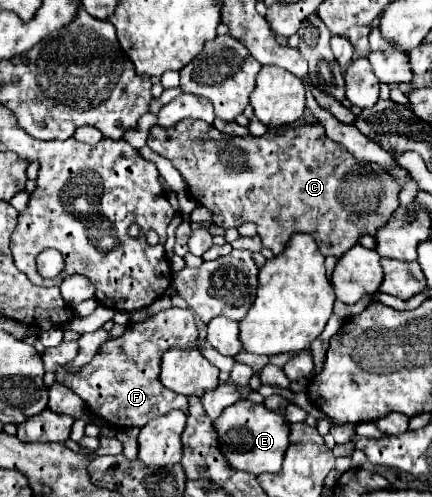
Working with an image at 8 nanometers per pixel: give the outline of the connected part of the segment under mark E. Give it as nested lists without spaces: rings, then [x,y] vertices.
[[[238,400],[238,404],[232,404],[222,412],[222,416],[214,422],[214,428],[218,432],[220,452],[232,468],[250,472],[254,476],[264,472],[278,472],[282,468],[290,428],[280,414],[266,410],[264,404]]]

